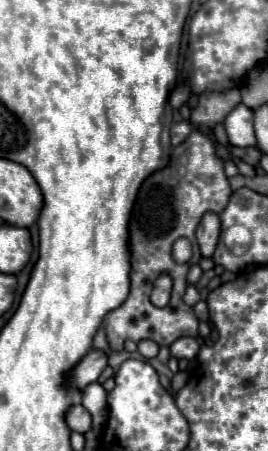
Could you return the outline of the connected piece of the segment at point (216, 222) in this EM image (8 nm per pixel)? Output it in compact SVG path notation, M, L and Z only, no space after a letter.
M204 214L198 230L196 230L196 238L200 244L200 252L204 258L210 258L216 250L218 238L220 238L220 216L218 214Z

